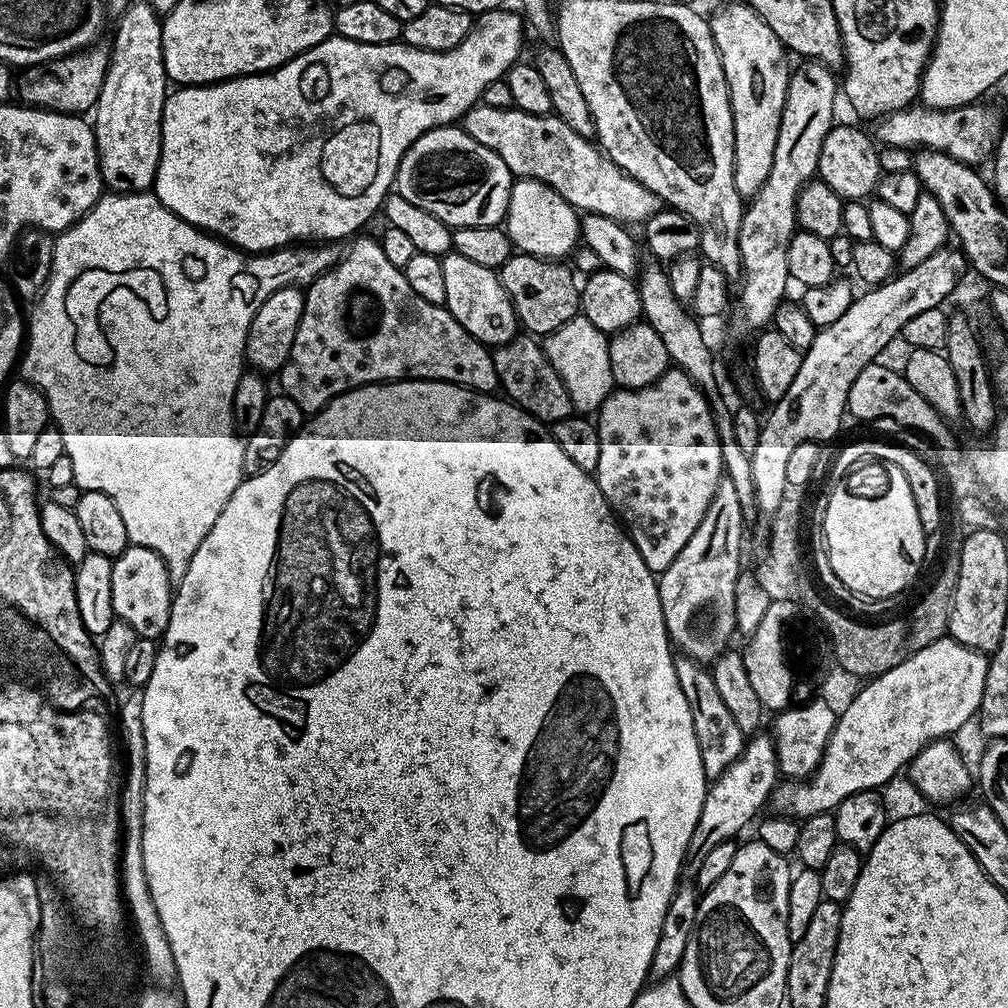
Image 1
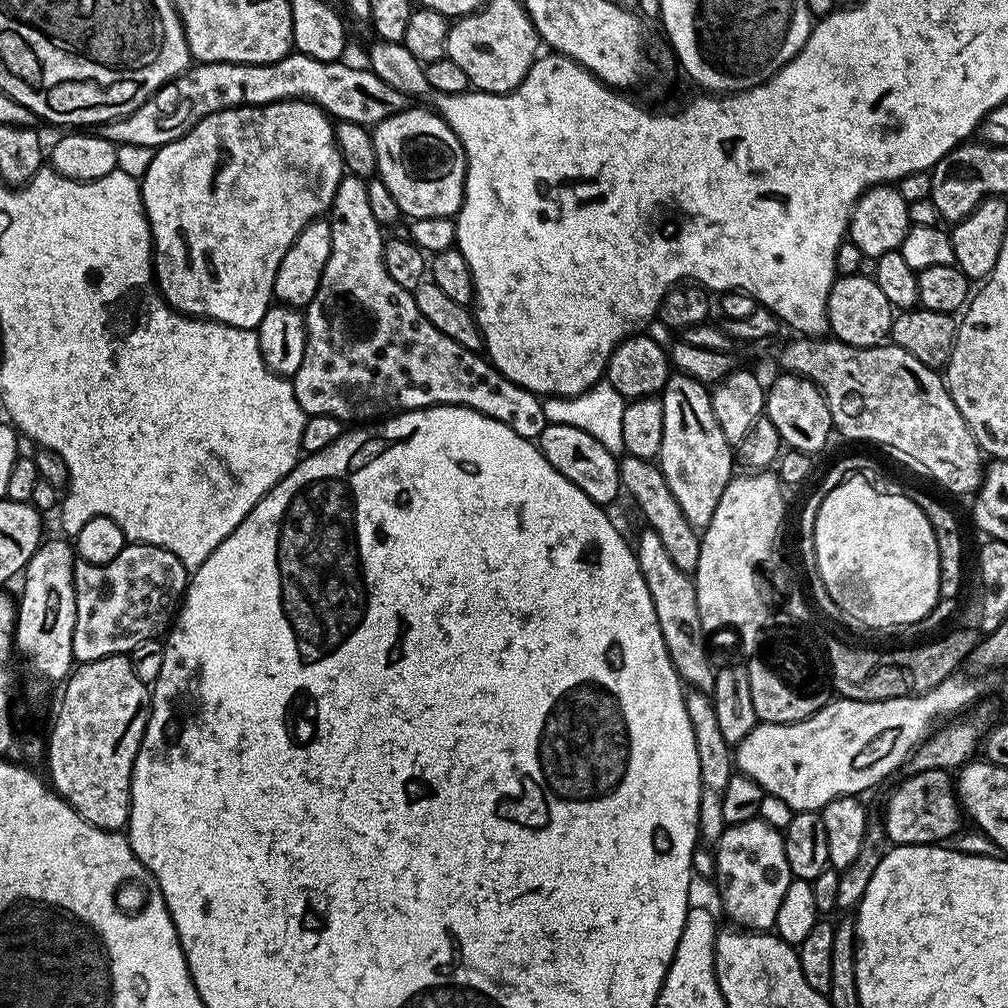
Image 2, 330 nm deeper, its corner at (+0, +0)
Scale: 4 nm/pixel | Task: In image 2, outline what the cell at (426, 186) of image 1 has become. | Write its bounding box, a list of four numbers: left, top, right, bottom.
[372,107,468,220]

